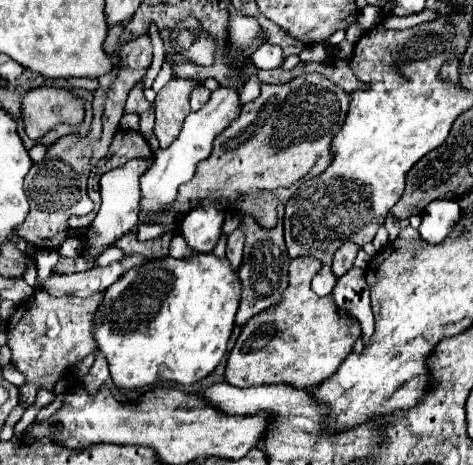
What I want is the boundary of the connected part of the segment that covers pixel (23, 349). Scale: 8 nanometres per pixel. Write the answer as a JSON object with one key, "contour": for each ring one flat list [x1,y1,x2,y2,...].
{"contour":[[41,290,19,304,15,316,7,322,7,346,13,352,11,364,25,376,25,386,21,388,21,402,25,408,33,404,41,388,53,390,55,382,65,376,65,368,71,368,75,362,97,352,91,328,101,302,103,294,83,300,75,296,55,298]]}

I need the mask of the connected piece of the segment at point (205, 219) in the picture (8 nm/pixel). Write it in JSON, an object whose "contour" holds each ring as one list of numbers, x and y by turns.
{"contour":[[217,204,199,206,181,220,179,234,185,238,191,250,211,252,219,240,223,218,225,214]]}

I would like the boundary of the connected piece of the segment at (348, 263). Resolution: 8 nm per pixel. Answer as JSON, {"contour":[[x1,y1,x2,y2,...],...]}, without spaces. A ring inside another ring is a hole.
{"contour":[[345,242,345,244,335,252,335,258,333,258,333,272,335,272,337,278,343,276,347,270,351,270,357,252,359,252,359,246,353,244,353,242]]}

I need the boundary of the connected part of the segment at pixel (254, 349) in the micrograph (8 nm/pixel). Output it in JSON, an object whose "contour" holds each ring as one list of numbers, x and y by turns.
{"contour":[[301,256,291,260,289,264,289,286,283,292,283,300,279,300,279,304,267,308,265,312,253,316,241,330,229,360,227,360,227,368,225,368,225,380,231,386,237,388,249,388,249,386,269,386,269,384,289,384,293,388,313,388,317,384,321,384,325,378,329,378,339,366,341,362,347,358,347,354,353,350,355,340,361,334,359,322,357,320,347,320,341,318,337,314,337,306,333,296,317,296,311,290,311,280,313,276,321,270,321,262,317,258,309,258,309,256]]}

